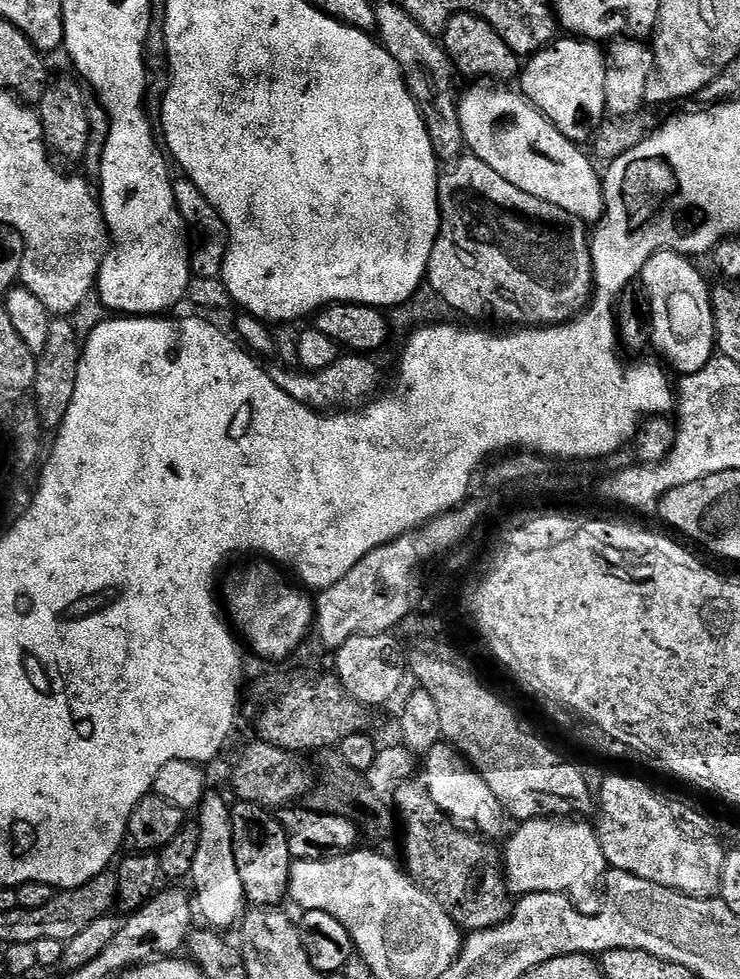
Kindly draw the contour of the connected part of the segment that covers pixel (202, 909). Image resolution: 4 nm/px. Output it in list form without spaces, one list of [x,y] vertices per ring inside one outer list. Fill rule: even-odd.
[[[212,800],[208,812],[198,817],[200,841],[198,854],[194,854],[194,866],[190,883],[194,893],[194,908],[205,925],[213,930],[225,930],[241,923],[246,911],[246,901],[242,890],[242,878],[238,878],[238,865],[234,862],[232,849],[232,818],[229,805]]]

